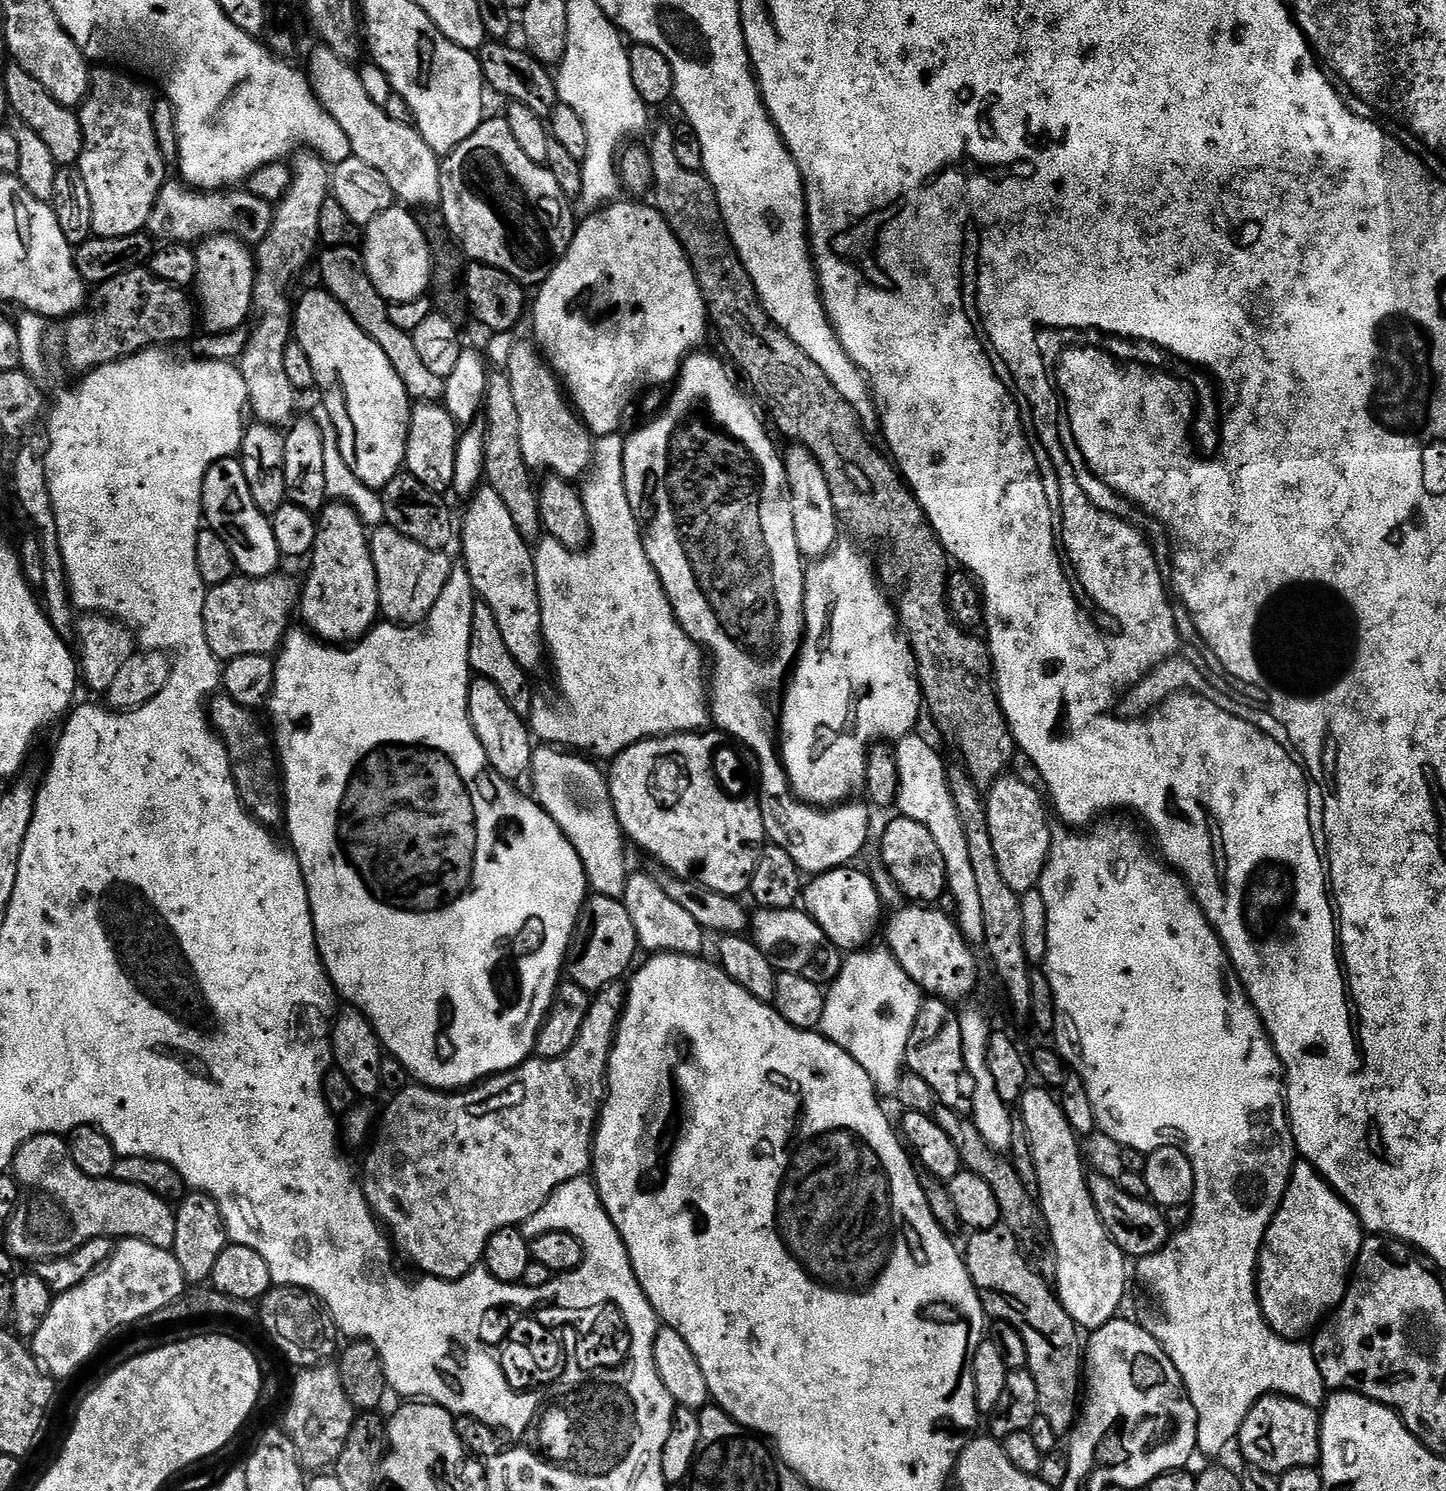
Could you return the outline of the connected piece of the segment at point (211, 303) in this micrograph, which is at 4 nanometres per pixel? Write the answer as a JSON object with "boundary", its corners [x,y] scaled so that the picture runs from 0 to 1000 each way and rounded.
{"boundary":[[[145,158],[138,162],[135,167],[136,170],[136,189],[135,195],[138,195],[138,206],[142,207],[140,209],[140,217],[145,223],[161,223],[163,220],[169,219],[172,209],[175,209],[174,195],[176,195],[176,186],[177,186],[177,176],[172,164],[168,164],[161,158]]]}

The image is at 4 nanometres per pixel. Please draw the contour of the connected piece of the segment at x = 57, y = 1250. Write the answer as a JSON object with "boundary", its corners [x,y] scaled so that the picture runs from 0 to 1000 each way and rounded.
{"boundary":[[[28,761],[21,763],[11,773],[7,786],[11,790],[14,803],[6,823],[2,824],[1,829],[6,834],[4,835],[6,842],[12,846],[27,846],[37,845],[41,842],[48,842],[49,840],[54,838],[59,833],[62,833],[62,830],[68,829],[100,832],[104,836],[117,838],[120,836],[122,814],[120,808],[115,805],[104,801],[104,798],[86,794],[80,790],[66,791],[57,787],[57,785],[54,785],[54,782],[51,782],[48,777],[47,765],[44,761]]]}

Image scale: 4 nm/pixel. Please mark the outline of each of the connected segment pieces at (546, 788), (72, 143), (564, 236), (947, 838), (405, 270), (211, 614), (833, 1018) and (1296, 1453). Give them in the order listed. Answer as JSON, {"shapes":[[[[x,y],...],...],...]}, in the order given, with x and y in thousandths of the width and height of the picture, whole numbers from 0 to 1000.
{"shapes":[[[[370,501],[366,515],[371,538],[386,552],[402,576],[407,595],[415,601],[429,603],[436,584],[433,582],[433,563],[421,534],[420,520],[408,510],[380,502]]],[[[6,42],[2,46],[1,53],[4,55],[4,66],[8,77],[21,85],[21,87],[24,87],[24,90],[29,93],[29,96],[35,100],[35,103],[40,111],[55,111],[58,95],[55,77],[50,73],[41,70],[33,62],[32,58],[26,55],[26,52],[24,52],[24,50],[21,50],[12,42]]],[[[346,79],[346,80],[335,80],[331,85],[331,87],[328,87],[328,90],[325,90],[325,93],[322,93],[322,95],[320,95],[315,101],[306,105],[304,111],[304,136],[303,140],[307,143],[307,148],[310,150],[313,158],[324,175],[330,177],[338,177],[344,181],[350,181],[350,184],[353,184],[363,192],[367,192],[367,190],[373,192],[376,190],[376,187],[385,180],[385,176],[393,169],[400,152],[399,148],[398,147],[396,148],[396,142],[393,140],[392,135],[390,135],[390,126],[387,124],[387,119],[380,113],[381,112],[369,109],[369,106],[367,106],[358,99],[358,95],[353,88],[351,80],[349,79]]],[[[629,492],[619,500],[622,522],[620,536],[621,545],[632,551],[638,551],[638,554],[643,557],[646,565],[649,565],[649,570],[651,570],[651,578],[654,578],[654,598],[661,606],[660,616],[667,630],[673,634],[678,634],[680,634],[682,626],[682,620],[679,619],[679,605],[676,600],[674,584],[671,581],[671,569],[668,567],[668,559],[665,557],[663,543],[660,543],[660,535],[657,535],[654,512],[653,512],[652,508],[638,494],[633,493]]],[[[279,138],[268,140],[253,152],[250,158],[250,171],[259,192],[266,201],[275,204],[294,198],[299,190],[299,174],[290,148]]],[[[164,385],[160,388],[154,390],[153,392],[147,392],[144,394],[142,398],[142,404],[141,404],[141,408],[140,409],[140,417],[141,418],[141,425],[142,425],[142,431],[145,433],[145,436],[149,440],[149,442],[153,444],[157,444],[165,441],[167,439],[181,439],[182,440],[188,440],[189,438],[194,434],[195,430],[200,423],[202,413],[203,416],[203,411],[206,408],[206,392],[204,392],[199,386],[194,386],[194,385],[189,385],[187,386],[170,386],[168,385]]],[[[611,635],[606,636],[604,638],[601,637],[592,637],[589,639],[589,641],[583,645],[581,647],[581,653],[578,654],[577,657],[572,661],[571,667],[570,669],[570,677],[568,677],[568,683],[567,683],[566,691],[574,699],[577,699],[582,704],[585,704],[588,707],[588,710],[591,710],[591,712],[593,712],[593,715],[596,715],[596,718],[599,718],[599,720],[602,723],[603,728],[606,729],[607,733],[609,736],[616,736],[620,732],[621,726],[624,721],[624,717],[626,716],[625,708],[627,707],[627,702],[629,699],[629,691],[632,691],[632,683],[635,683],[635,677],[638,673],[638,666],[635,661],[629,657],[627,653],[627,651],[624,651],[624,648],[621,648],[621,645],[618,643],[617,639]]],[[[874,936],[858,955],[856,969],[862,981],[870,986],[887,989],[913,981],[913,947],[891,936]]]]}

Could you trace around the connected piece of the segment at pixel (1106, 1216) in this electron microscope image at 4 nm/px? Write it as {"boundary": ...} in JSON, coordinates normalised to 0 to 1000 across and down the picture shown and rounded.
{"boundary":[[[761,786],[752,789],[752,797],[757,806],[757,812],[759,812],[759,817],[762,817],[765,828],[777,838],[778,843],[797,842],[808,835],[809,823],[808,824],[808,818],[805,816],[807,815],[796,805],[783,802],[779,798],[776,798],[770,789],[768,791]]]}

